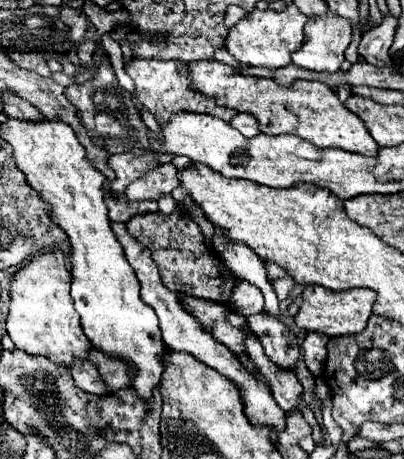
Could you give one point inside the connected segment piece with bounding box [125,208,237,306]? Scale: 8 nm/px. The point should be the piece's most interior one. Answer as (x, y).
(186, 264)

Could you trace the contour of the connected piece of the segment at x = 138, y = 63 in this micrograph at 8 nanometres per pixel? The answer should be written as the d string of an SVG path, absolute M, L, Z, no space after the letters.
M123 60L125 72L135 82L135 94L139 102L157 118L159 124L165 124L169 120L169 114L173 112L195 112L207 114L207 110L197 110L197 96L205 96L200 92L193 92L190 88L190 80L187 74L187 62L181 60Z

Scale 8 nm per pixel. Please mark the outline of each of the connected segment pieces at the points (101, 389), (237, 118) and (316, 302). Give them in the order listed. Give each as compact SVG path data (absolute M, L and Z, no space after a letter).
M75 360L75 364L69 370L71 370L71 376L75 380L75 386L79 386L83 392L89 392L89 394L95 394L95 396L109 394L107 384L101 380L97 368L91 362Z
M235 114L235 116L229 120L229 124L231 124L233 128L237 128L237 130L239 130L243 136L247 136L247 138L253 138L253 136L259 134L257 120L255 120L251 114Z
M305 286L301 298L303 298L303 302L295 316L295 324L305 332L319 332L329 338L335 338L335 336L351 336L351 334L363 332L363 328L367 326L367 320L371 316L371 308L373 308L377 294L367 288L335 292L335 290L327 290L323 286Z

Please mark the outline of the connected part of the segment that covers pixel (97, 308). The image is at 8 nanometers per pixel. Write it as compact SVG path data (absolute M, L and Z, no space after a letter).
M9 118L1 124L1 136L13 146L15 162L27 176L29 186L49 204L53 222L69 236L69 260L73 266L71 296L81 316L85 336L91 340L93 348L137 366L133 388L147 400L163 374L165 344L161 340L159 320L153 308L139 298L139 280L111 232L111 220L101 192L105 176L91 166L75 132L61 120L33 124Z

